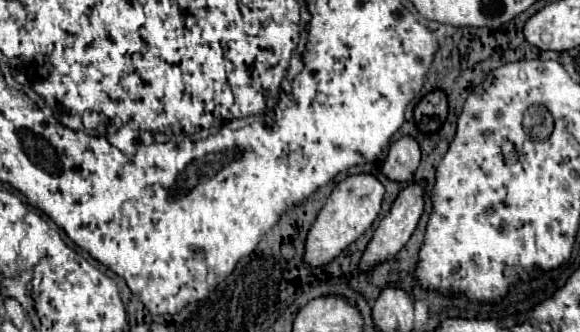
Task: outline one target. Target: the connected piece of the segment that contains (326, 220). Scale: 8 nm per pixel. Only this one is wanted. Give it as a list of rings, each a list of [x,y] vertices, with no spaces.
[[[351,174],[345,180],[341,180],[327,198],[323,210],[319,212],[315,226],[307,234],[305,260],[311,266],[323,266],[329,260],[333,260],[341,250],[345,250],[349,244],[353,244],[377,218],[383,194],[385,186],[373,174]]]

